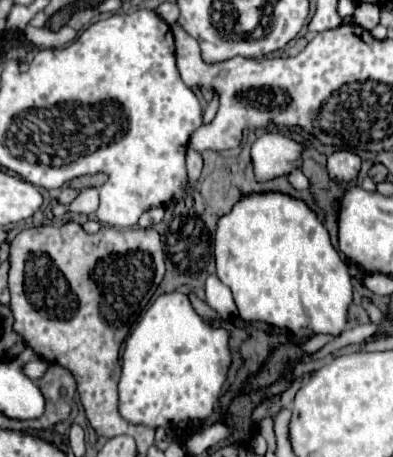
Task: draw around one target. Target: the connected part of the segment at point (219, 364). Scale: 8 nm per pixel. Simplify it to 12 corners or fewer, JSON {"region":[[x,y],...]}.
{"region":[[161,294],[123,350],[119,414],[205,420],[231,334]]}

